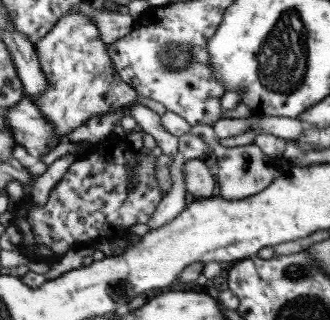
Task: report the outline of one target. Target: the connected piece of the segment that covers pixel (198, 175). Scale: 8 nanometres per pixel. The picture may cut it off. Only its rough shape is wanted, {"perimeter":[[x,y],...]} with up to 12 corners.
{"perimeter":[[204,159],[182,168],[190,199],[216,195],[215,176]]}

